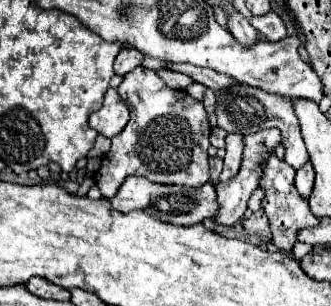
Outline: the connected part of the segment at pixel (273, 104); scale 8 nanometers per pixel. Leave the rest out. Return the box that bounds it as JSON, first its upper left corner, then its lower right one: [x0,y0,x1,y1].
[216,85,310,169]

